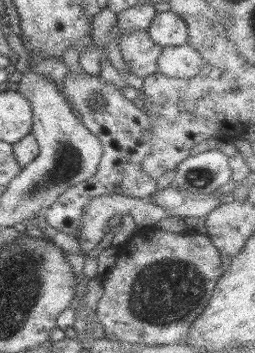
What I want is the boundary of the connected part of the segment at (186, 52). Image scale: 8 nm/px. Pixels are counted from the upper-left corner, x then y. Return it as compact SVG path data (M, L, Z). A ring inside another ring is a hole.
M190 45L165 46L157 60L157 70L175 79L195 77L204 67L205 58Z

